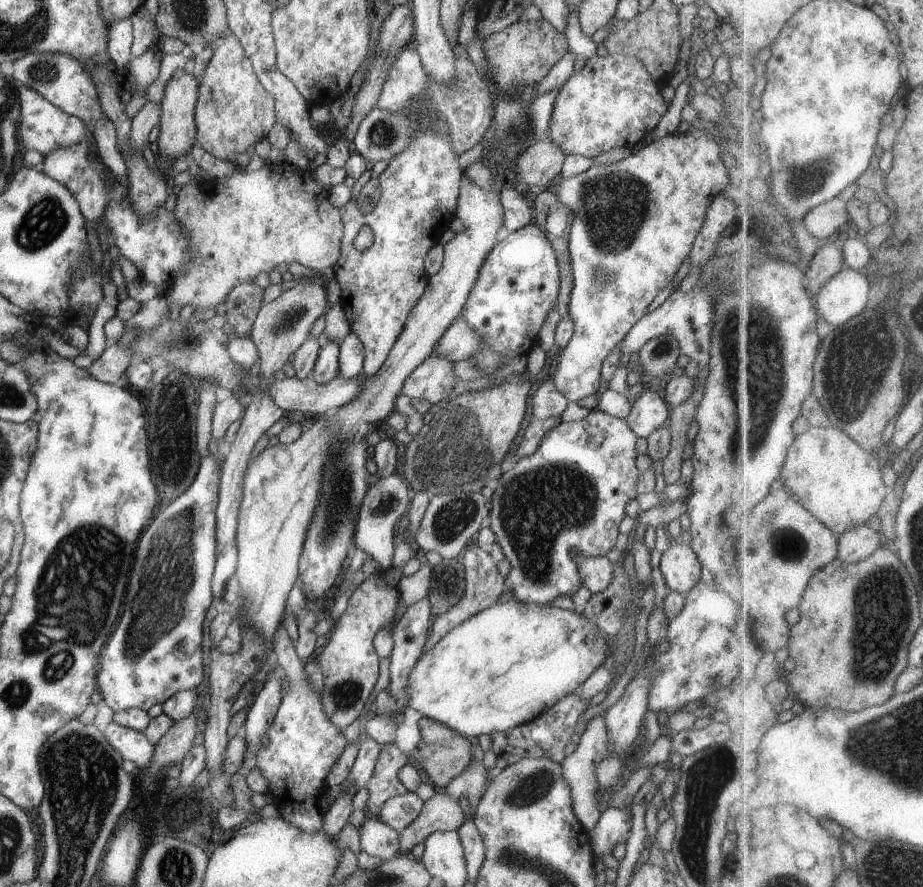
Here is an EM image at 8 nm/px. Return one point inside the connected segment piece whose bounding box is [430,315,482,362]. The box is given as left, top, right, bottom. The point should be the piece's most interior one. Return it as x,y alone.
459,342

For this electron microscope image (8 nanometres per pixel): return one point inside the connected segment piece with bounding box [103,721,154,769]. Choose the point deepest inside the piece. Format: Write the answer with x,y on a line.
131,745

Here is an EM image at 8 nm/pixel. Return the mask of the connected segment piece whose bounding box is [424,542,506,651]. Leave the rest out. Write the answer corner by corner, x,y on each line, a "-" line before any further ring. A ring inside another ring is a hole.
476,542
469,544
463,552
462,564
466,569
466,592
464,596
460,598
460,602
454,606
451,610
436,616
433,620
432,626
429,629
429,636
424,646
424,651
428,650
429,647
434,646
440,638
443,638
452,628
456,628
462,622
468,620
472,616
483,612
486,608
497,604
500,595
505,592
505,579
500,575
497,564
492,559
492,556
488,552
484,552

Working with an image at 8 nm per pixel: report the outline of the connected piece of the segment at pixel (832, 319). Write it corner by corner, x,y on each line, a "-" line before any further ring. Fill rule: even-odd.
847,267
822,288
816,304
822,319
838,327
863,314
872,294
868,276

